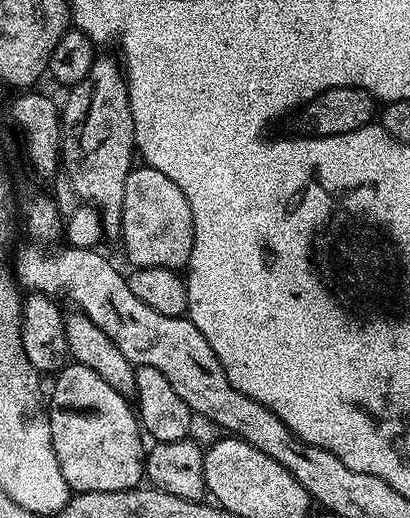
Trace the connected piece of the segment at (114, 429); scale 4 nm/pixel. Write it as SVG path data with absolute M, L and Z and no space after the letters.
M77 363L59 369L53 381L50 397L48 393L52 447L71 490L79 494L139 488L144 481L144 434L127 396L110 387L91 367Z

